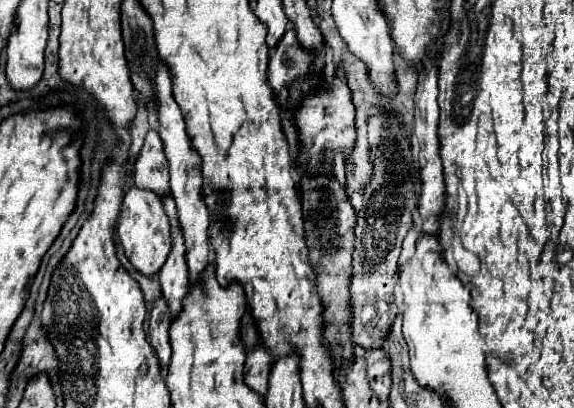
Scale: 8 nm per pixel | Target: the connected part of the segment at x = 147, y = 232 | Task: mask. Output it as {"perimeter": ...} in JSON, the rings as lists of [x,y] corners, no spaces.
{"perimeter":[[[132,186],[124,194],[120,222],[118,222],[118,240],[124,246],[126,258],[142,274],[150,276],[162,268],[162,264],[170,252],[170,224],[168,224],[166,212],[162,208],[162,200],[154,192]]]}

